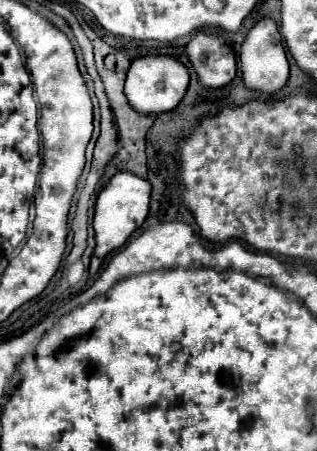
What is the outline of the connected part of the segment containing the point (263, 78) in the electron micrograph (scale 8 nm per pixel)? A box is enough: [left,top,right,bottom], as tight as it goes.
[240,18,290,94]

